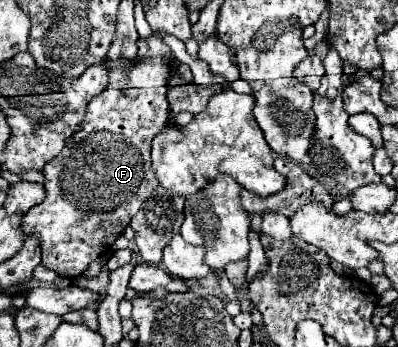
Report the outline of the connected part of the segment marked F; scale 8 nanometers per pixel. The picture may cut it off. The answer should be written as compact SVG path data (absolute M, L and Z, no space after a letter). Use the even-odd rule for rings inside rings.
M138 58L134 64L128 64L128 62L116 62L116 66L110 70L110 88L102 90L98 96L92 98L92 102L88 104L86 108L86 118L82 120L82 124L76 128L74 136L68 140L68 144L64 146L64 150L44 166L44 176L46 176L46 182L44 182L44 188L46 188L46 198L30 208L30 212L24 214L22 218L22 228L24 228L24 234L38 234L40 240L42 240L42 260L44 260L44 266L54 270L56 274L64 276L64 278L78 278L92 260L100 258L114 242L118 236L122 236L124 228L128 226L130 218L140 210L142 202L148 200L152 196L152 192L158 188L158 180L154 176L154 170L150 166L150 142L152 138L158 134L158 130L162 130L168 122L168 102L166 102L166 92L168 92L168 86L166 86L166 80L170 78L170 64L166 60L160 60L160 62L154 62L154 58L148 58L148 60L142 60Z

